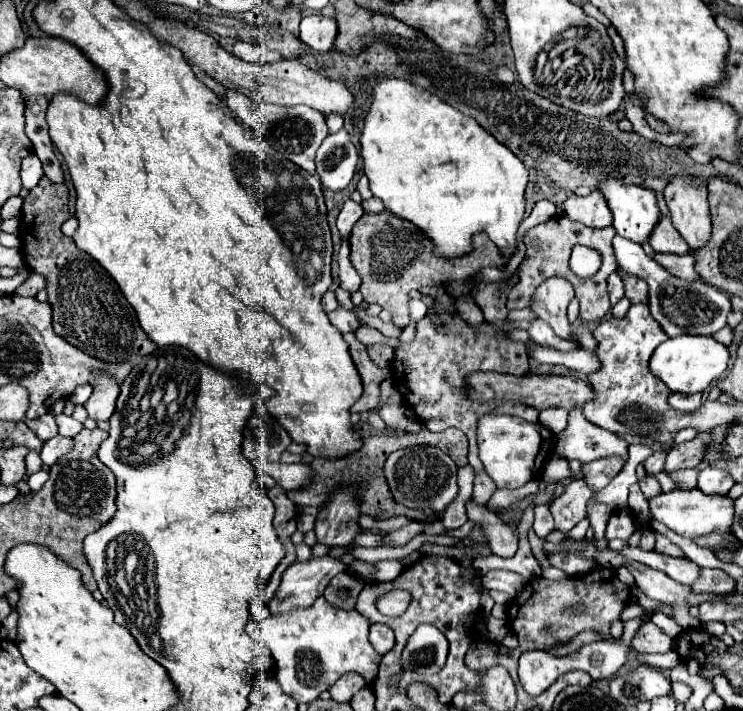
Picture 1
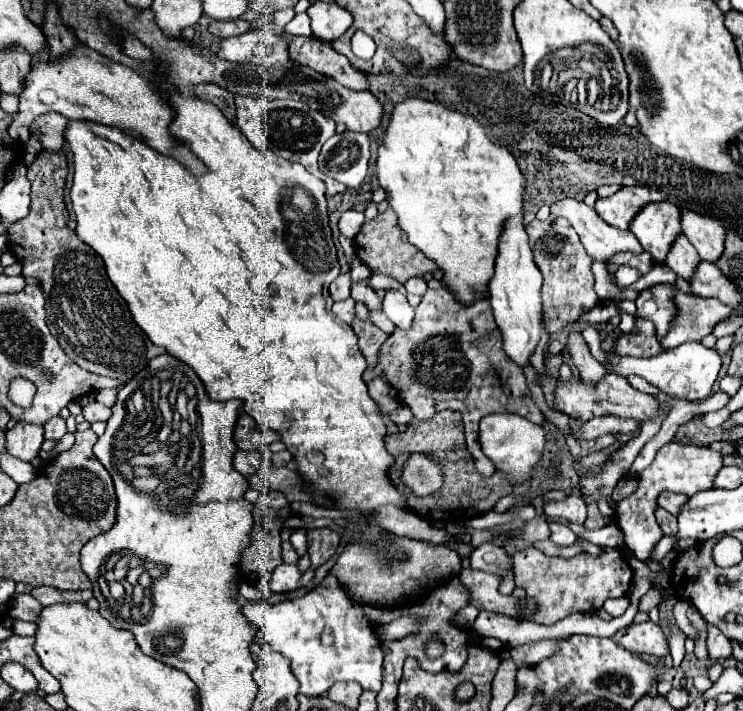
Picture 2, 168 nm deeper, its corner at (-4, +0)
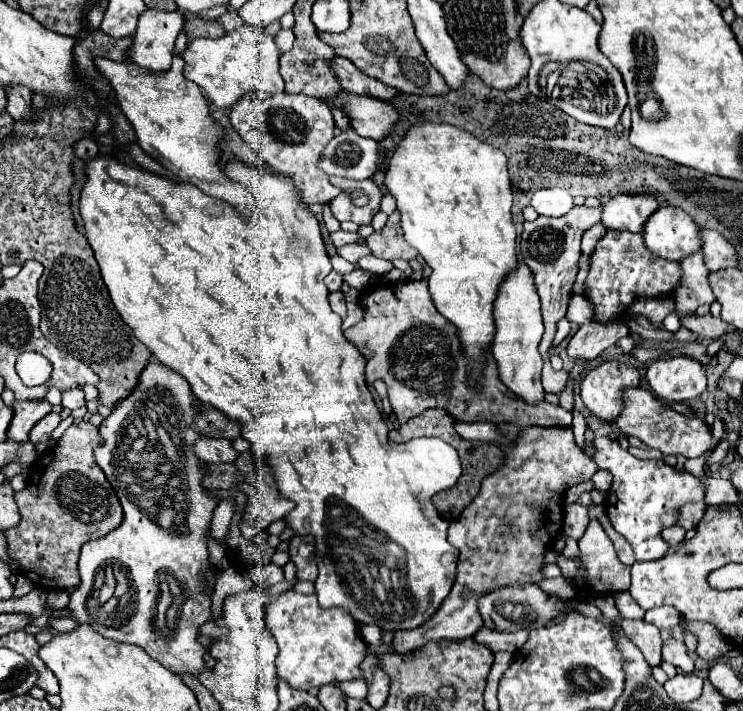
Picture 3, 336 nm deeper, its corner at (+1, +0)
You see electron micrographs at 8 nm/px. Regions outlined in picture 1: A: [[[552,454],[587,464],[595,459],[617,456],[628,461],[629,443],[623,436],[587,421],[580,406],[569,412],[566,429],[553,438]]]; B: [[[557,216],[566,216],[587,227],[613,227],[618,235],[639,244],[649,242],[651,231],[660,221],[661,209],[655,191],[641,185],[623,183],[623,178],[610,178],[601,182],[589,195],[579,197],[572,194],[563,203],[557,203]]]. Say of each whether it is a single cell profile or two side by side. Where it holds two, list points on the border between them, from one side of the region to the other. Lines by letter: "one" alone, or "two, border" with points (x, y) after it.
A: one
B: two, border (599, 187), (599, 191), (611, 211), (613, 226)

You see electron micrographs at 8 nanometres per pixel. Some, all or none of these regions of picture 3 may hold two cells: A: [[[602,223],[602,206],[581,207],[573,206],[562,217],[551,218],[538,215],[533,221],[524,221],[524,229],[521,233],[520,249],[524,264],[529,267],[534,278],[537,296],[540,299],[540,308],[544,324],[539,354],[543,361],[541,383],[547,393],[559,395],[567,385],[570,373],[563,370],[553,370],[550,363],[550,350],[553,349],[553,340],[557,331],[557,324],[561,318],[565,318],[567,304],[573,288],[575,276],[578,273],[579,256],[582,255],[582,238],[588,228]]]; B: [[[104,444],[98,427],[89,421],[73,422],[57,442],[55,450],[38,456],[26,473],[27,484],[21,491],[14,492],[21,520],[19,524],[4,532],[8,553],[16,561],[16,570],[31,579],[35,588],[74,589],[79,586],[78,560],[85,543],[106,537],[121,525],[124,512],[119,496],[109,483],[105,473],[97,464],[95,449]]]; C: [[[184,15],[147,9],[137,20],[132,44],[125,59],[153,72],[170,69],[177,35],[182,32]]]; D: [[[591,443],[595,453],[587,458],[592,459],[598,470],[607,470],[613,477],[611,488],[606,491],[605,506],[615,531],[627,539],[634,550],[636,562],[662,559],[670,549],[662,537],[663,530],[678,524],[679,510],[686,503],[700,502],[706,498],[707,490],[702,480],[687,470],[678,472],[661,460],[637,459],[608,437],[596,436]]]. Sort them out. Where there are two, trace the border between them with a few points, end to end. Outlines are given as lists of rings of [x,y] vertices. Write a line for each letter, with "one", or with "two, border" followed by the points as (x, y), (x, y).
A: one
B: one
C: one
D: one

